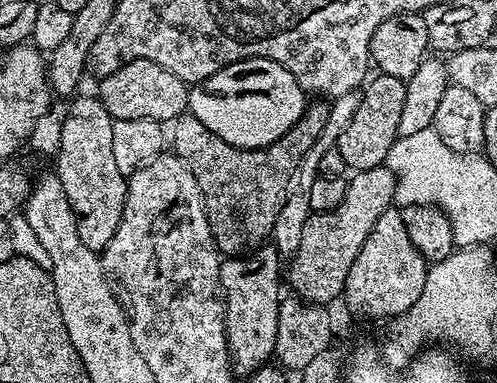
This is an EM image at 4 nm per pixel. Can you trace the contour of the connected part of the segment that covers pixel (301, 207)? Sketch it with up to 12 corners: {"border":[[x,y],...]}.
{"border":[[360,94],[329,103],[327,125],[291,173],[272,246],[292,259],[311,209],[319,161],[351,125]]}

